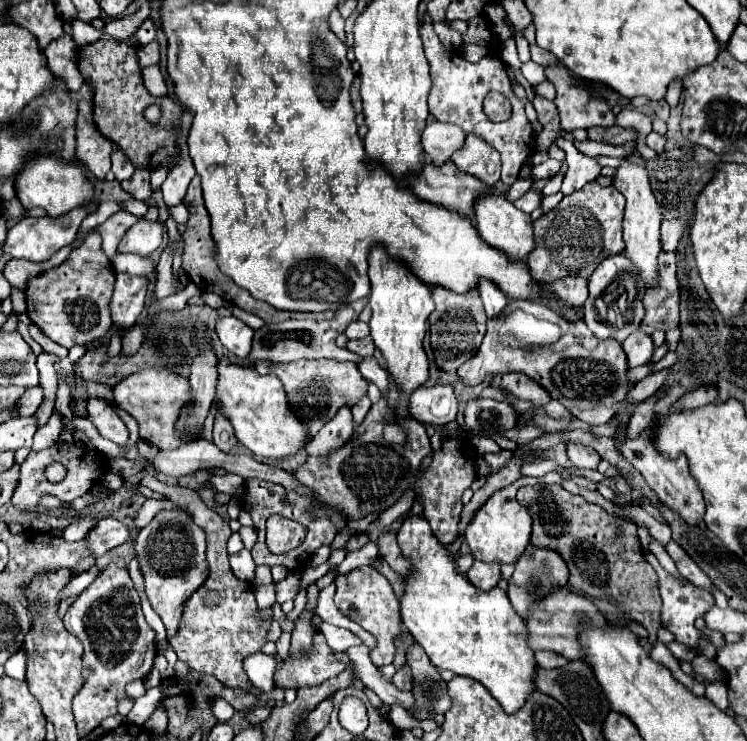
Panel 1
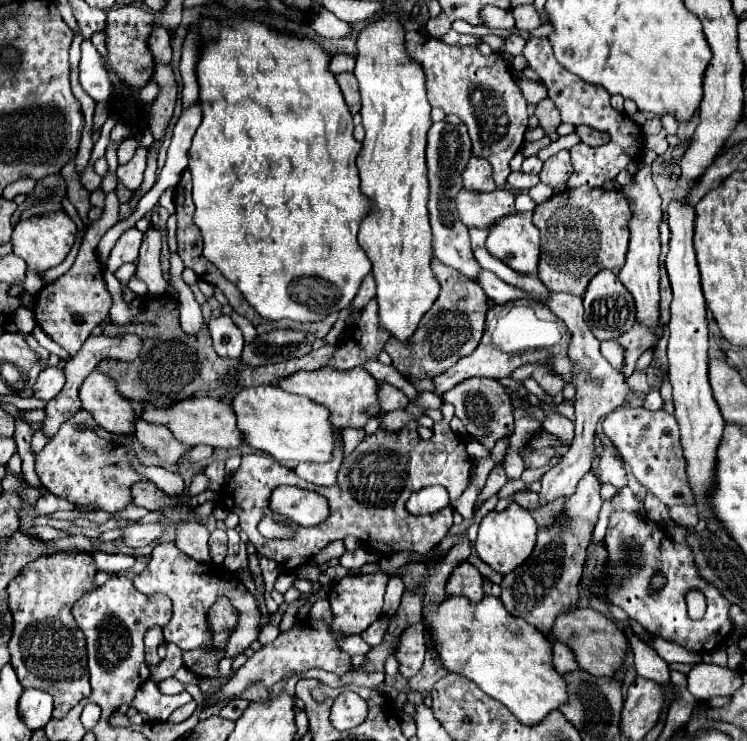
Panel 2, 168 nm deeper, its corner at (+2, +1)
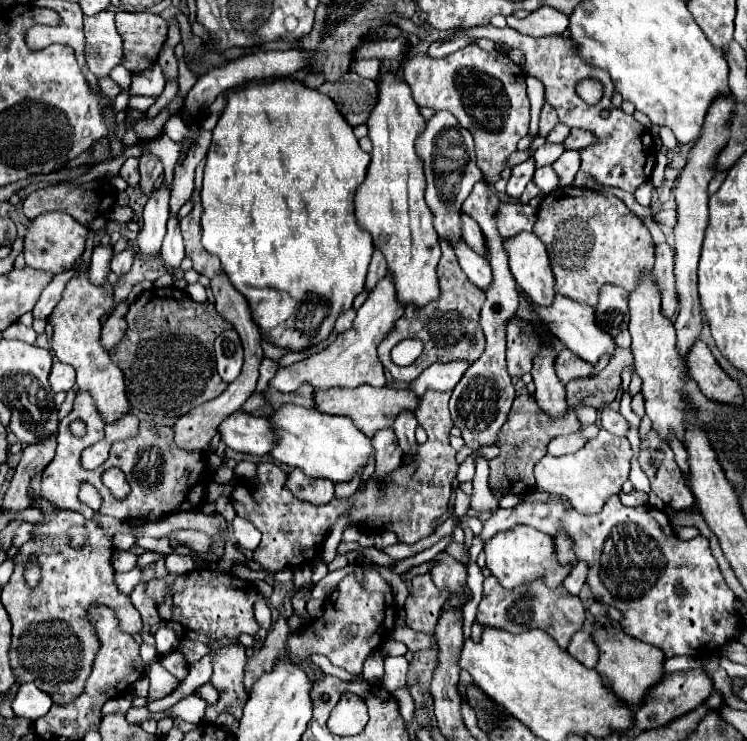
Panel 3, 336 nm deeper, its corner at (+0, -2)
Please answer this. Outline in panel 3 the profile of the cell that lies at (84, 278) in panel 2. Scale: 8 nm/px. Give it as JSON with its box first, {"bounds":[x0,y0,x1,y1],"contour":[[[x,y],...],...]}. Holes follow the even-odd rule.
{"bounds":[49,272,129,422],"contour":[[[87,272],[69,280],[61,302],[55,306],[49,322],[53,324],[51,350],[59,362],[65,362],[77,370],[77,386],[87,390],[105,422],[113,422],[129,412],[129,402],[125,396],[125,380],[119,366],[109,358],[109,352],[101,346],[101,318],[113,308],[113,298],[103,290],[103,286],[93,286],[87,278]]]}

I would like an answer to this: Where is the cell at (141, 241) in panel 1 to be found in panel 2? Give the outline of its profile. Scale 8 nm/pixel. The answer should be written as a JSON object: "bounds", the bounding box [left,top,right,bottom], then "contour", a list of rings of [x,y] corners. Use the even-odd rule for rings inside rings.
{"bounds":[107,229,143,273],"contour":[[[127,229],[119,241],[115,243],[115,247],[111,249],[109,255],[109,263],[107,263],[107,271],[115,273],[123,263],[131,263],[139,257],[139,247],[143,241],[143,233],[139,229]]]}

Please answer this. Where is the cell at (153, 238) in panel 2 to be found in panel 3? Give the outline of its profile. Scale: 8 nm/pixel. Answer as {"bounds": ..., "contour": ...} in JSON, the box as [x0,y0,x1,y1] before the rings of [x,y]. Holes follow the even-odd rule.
{"bounds":[137,182,169,254],"contour":[[[161,182],[153,190],[153,194],[149,196],[143,208],[143,228],[137,240],[145,254],[153,254],[161,250],[161,242],[167,232],[167,226],[165,226],[167,218],[169,218],[169,186]]]}

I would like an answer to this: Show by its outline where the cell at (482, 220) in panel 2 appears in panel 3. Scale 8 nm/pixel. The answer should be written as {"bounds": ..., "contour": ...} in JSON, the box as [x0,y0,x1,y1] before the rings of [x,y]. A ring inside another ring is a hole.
{"bounds":[497,202,537,240],"contour":[[[505,202],[497,212],[497,226],[505,240],[517,236],[519,232],[531,232],[535,220],[537,220],[537,210],[529,204]]]}

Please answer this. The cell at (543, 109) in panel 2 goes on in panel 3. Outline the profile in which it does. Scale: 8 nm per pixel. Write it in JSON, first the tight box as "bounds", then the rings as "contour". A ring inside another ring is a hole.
{"bounds":[539,104,559,138],"contour":[[[543,104],[543,108],[541,108],[541,118],[539,118],[539,136],[545,138],[557,122],[559,122],[559,118],[557,118],[557,112],[553,112],[553,106]]]}

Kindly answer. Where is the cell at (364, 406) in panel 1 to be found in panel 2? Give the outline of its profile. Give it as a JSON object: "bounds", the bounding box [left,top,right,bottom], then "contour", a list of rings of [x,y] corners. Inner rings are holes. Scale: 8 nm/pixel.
{"bounds":[341,429,365,453],"contour":[[[343,429],[341,435],[343,435],[343,441],[345,441],[345,453],[349,453],[349,451],[353,451],[353,449],[357,447],[357,443],[363,439],[365,431],[363,431],[363,429]]]}

